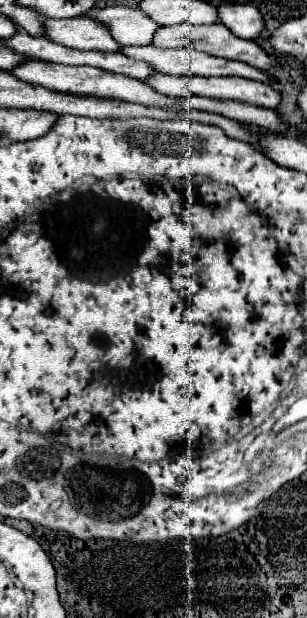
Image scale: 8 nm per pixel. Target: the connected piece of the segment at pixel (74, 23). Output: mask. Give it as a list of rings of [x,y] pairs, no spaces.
[[[68,18],[68,20],[46,20],[44,36],[48,40],[74,48],[74,50],[104,50],[118,52],[120,44],[110,36],[108,28],[100,26],[92,18]]]

